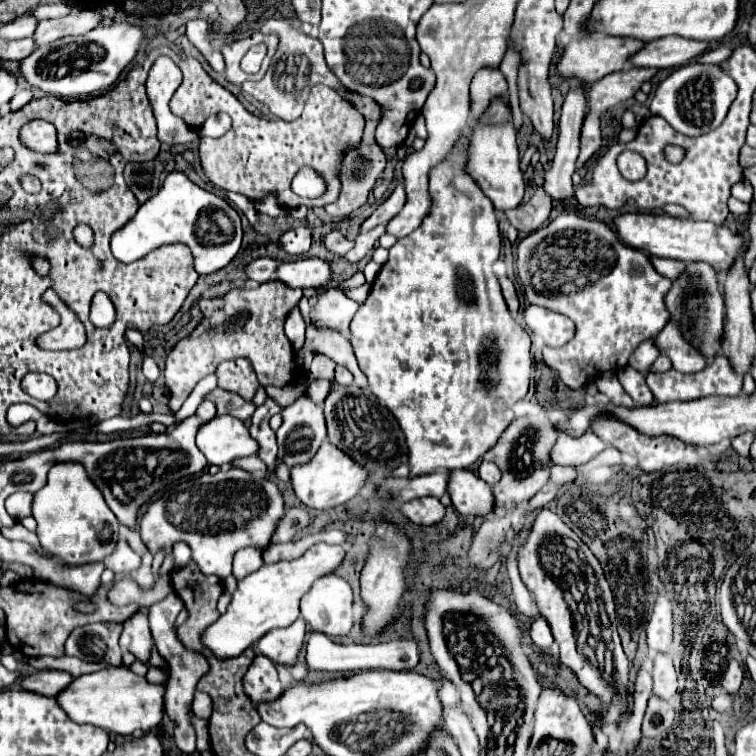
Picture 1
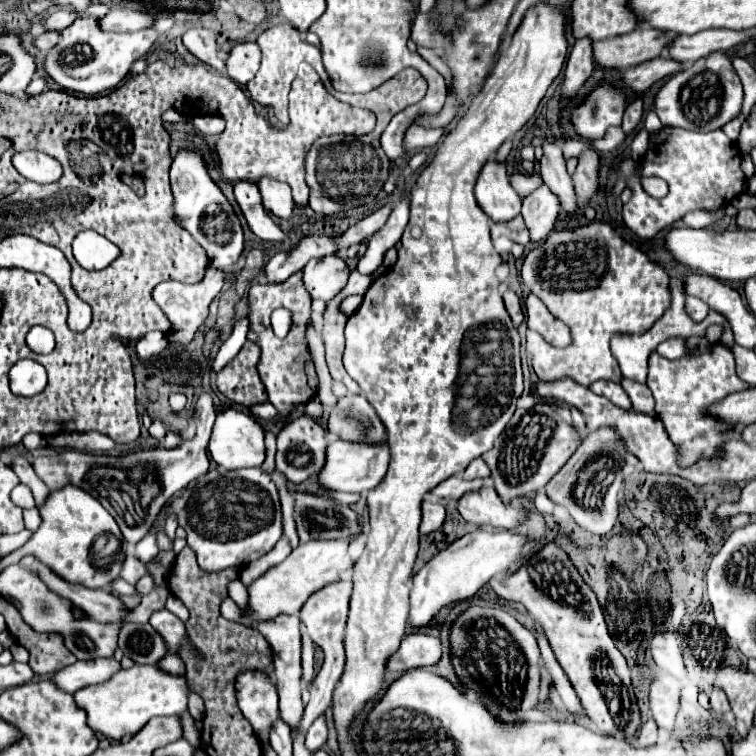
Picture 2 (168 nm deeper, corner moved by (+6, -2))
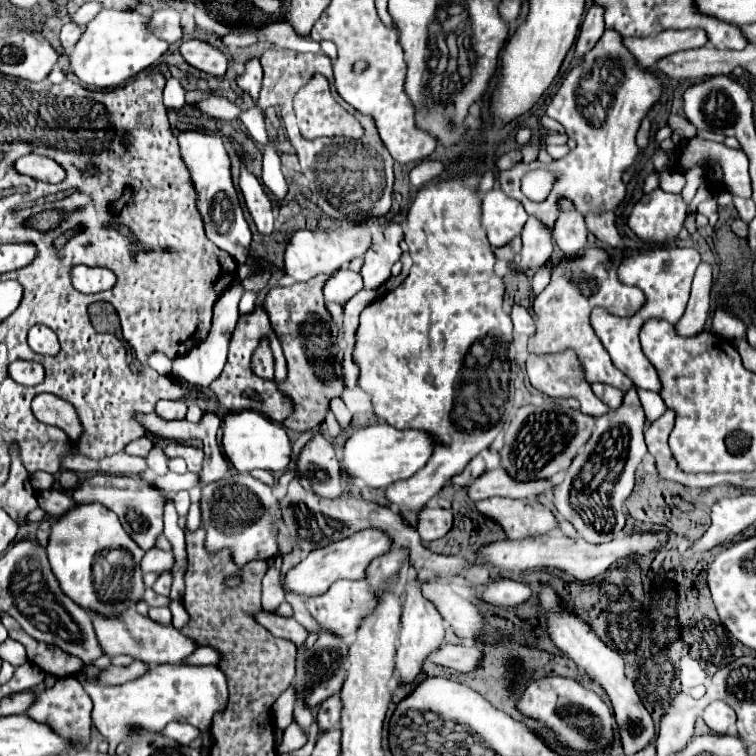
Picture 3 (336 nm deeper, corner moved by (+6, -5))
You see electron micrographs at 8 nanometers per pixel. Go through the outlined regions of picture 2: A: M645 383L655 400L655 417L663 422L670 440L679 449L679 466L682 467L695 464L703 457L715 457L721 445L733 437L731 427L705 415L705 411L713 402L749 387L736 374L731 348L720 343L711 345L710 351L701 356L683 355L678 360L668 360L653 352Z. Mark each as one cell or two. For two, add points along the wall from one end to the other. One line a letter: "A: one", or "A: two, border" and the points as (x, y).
A: one

